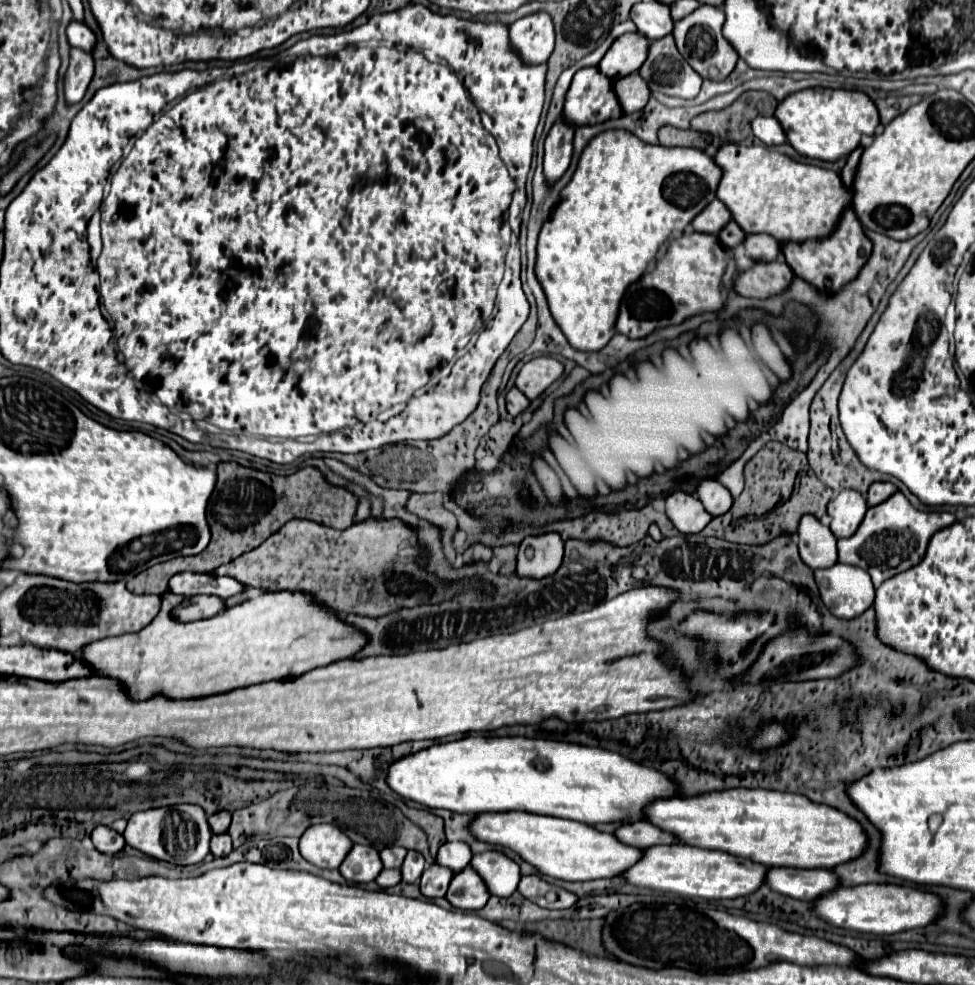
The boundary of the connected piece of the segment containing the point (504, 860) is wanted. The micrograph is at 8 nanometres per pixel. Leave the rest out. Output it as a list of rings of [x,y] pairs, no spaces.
[[[488,850],[476,854],[470,866],[484,878],[490,894],[494,896],[510,896],[520,882],[520,866],[498,850]]]

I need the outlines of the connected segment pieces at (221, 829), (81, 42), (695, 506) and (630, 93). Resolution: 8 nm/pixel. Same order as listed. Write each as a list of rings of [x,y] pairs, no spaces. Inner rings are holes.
[[[226,810],[216,812],[216,814],[212,814],[212,816],[208,818],[208,824],[210,824],[210,828],[212,828],[214,834],[224,834],[224,832],[228,830],[230,822],[232,822],[232,814],[226,812]]]
[[[72,20],[72,22],[68,24],[66,36],[68,36],[70,46],[78,46],[78,48],[82,48],[82,50],[86,50],[86,52],[90,52],[90,50],[94,48],[94,42],[96,42],[94,32],[92,32],[86,24],[82,24],[82,22],[78,22],[78,20]]]
[[[674,492],[666,498],[666,514],[674,528],[682,534],[702,532],[712,520],[702,502],[686,492]]]
[[[638,72],[630,74],[628,78],[618,80],[614,84],[614,90],[616,90],[616,96],[622,104],[622,110],[628,112],[628,114],[642,110],[642,106],[646,106],[648,98],[650,98],[650,88]]]

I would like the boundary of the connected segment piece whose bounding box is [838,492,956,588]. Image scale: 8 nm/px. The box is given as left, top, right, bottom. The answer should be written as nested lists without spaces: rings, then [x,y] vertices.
[[[902,492],[892,494],[886,502],[868,508],[860,528],[854,536],[838,540],[838,562],[852,564],[866,570],[878,588],[884,580],[916,566],[926,552],[926,546],[934,532],[950,526],[956,518],[950,512],[920,512],[916,510]]]

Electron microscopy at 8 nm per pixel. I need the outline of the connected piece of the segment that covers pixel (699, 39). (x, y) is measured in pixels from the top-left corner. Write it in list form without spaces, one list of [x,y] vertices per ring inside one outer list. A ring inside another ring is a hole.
[[[698,6],[692,14],[674,22],[672,36],[676,40],[678,52],[702,78],[724,80],[736,66],[738,54],[730,46],[730,42],[722,36],[722,24],[724,24],[724,10],[714,6]]]

